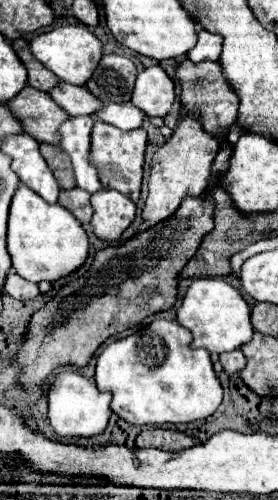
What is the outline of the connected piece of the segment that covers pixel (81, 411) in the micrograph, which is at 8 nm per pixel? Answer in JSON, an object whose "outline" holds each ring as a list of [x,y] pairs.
{"outline":[[[60,372],[48,390],[48,418],[54,432],[62,438],[94,438],[102,434],[112,416],[110,392],[100,392],[94,380],[78,372]]]}

